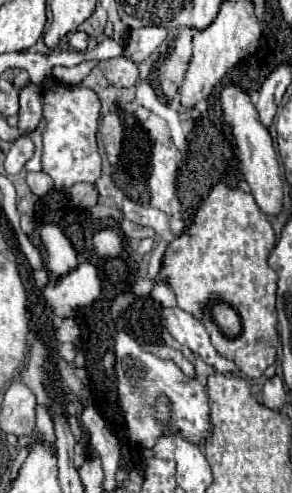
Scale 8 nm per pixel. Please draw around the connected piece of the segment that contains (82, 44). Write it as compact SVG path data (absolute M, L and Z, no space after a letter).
M72 32L72 34L68 36L68 44L70 44L74 50L84 52L86 46L88 46L88 34L86 34L86 32Z

